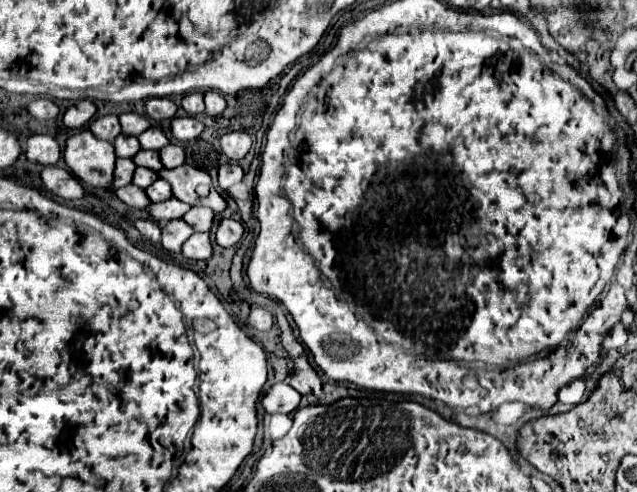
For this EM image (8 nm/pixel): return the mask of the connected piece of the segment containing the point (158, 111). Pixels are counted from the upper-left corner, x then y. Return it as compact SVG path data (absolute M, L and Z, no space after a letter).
M153 97L145 103L147 115L155 121L165 121L165 119L173 119L177 113L177 105L167 99L167 97Z

